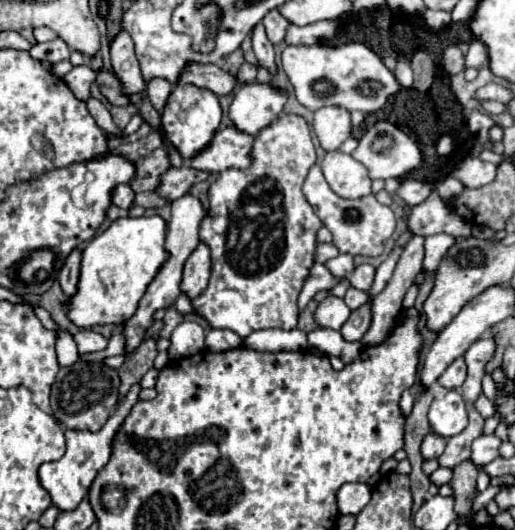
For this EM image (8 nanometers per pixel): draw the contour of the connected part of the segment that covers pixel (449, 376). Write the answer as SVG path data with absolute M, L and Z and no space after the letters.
M459 356L459 358L441 374L439 384L445 386L445 388L449 388L449 390L451 390L451 388L459 388L459 386L463 386L465 376L467 376L467 366L465 366L463 356Z

